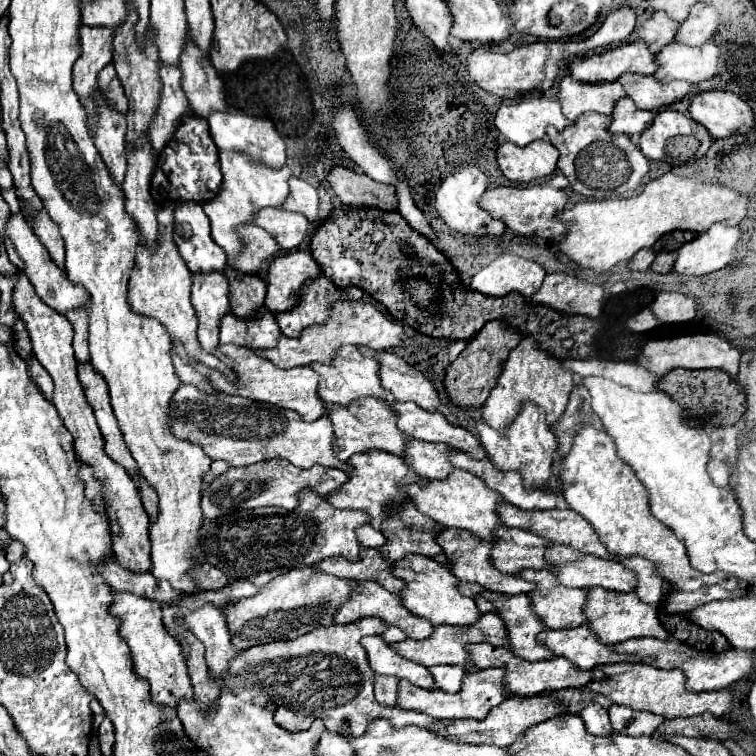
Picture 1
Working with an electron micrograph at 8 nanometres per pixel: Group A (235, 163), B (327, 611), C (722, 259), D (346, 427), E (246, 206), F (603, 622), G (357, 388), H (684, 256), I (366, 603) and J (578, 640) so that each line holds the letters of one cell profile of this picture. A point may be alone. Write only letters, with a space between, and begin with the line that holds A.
A E
B
C H
D
F
G
I
J

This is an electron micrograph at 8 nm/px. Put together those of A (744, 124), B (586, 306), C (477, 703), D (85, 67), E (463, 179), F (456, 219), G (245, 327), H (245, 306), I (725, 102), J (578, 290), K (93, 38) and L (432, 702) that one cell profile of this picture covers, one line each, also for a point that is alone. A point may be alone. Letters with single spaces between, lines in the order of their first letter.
A I
B J
C L
D K
E F
G
H

